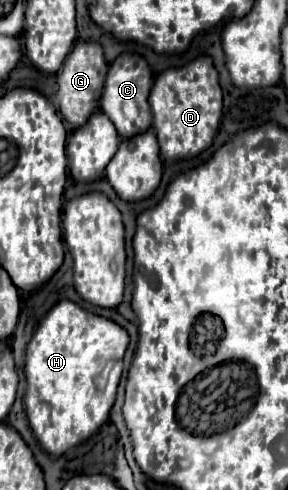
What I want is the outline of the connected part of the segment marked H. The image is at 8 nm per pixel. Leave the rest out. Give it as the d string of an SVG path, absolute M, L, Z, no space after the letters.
M68 300L56 304L40 322L26 350L24 370L28 386L24 406L36 440L50 456L62 456L108 422L120 378L114 378L112 372L104 392L100 392L94 386L94 376L102 372L108 360L122 362L128 342L130 338L122 326L90 314Z

